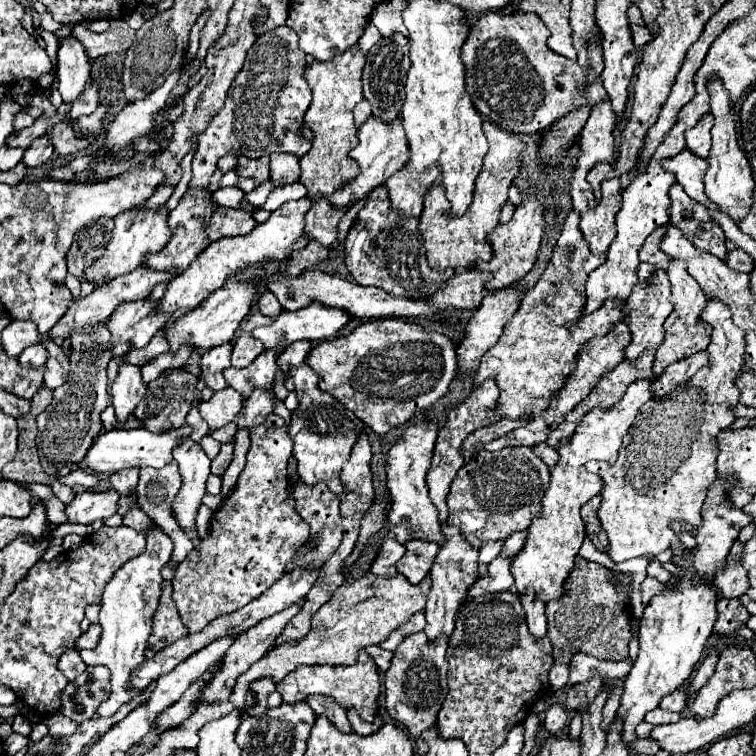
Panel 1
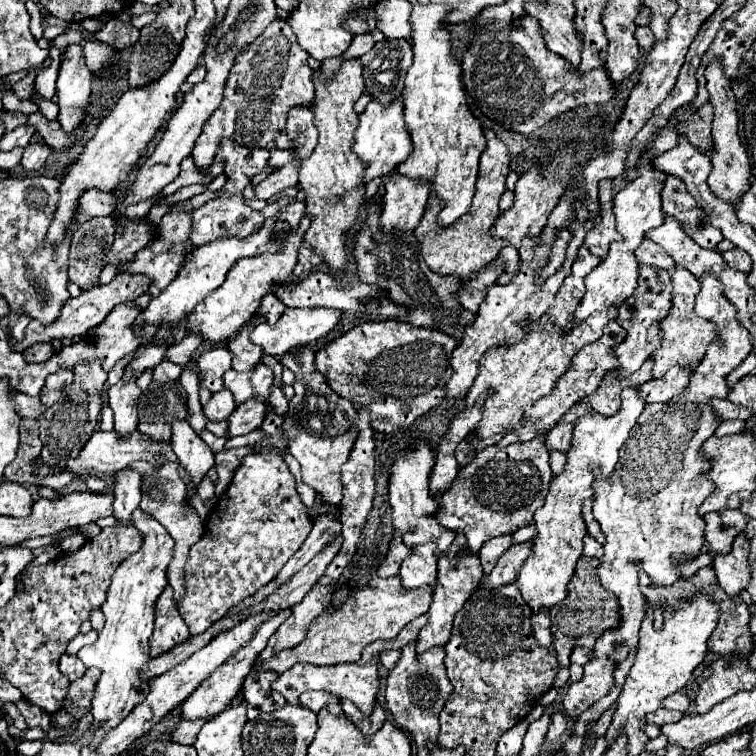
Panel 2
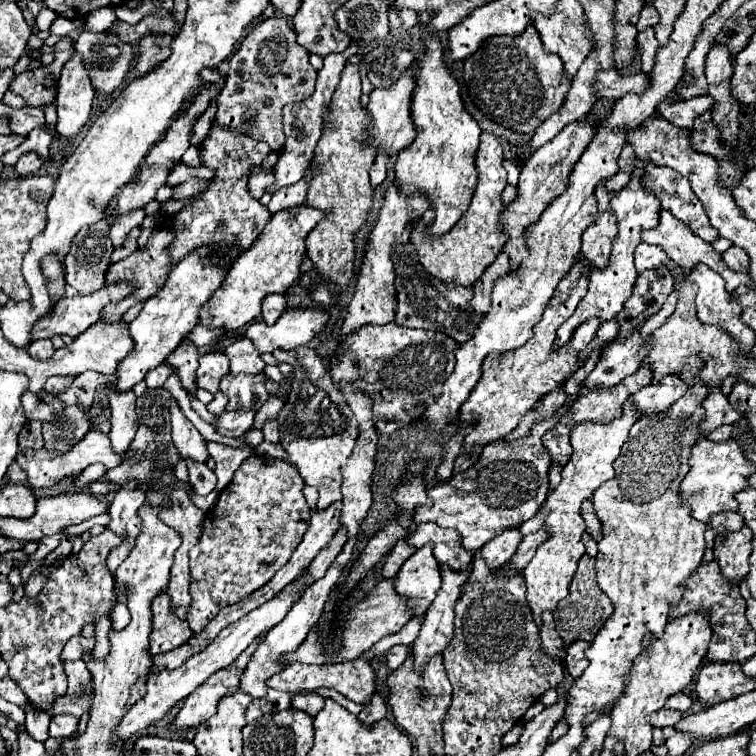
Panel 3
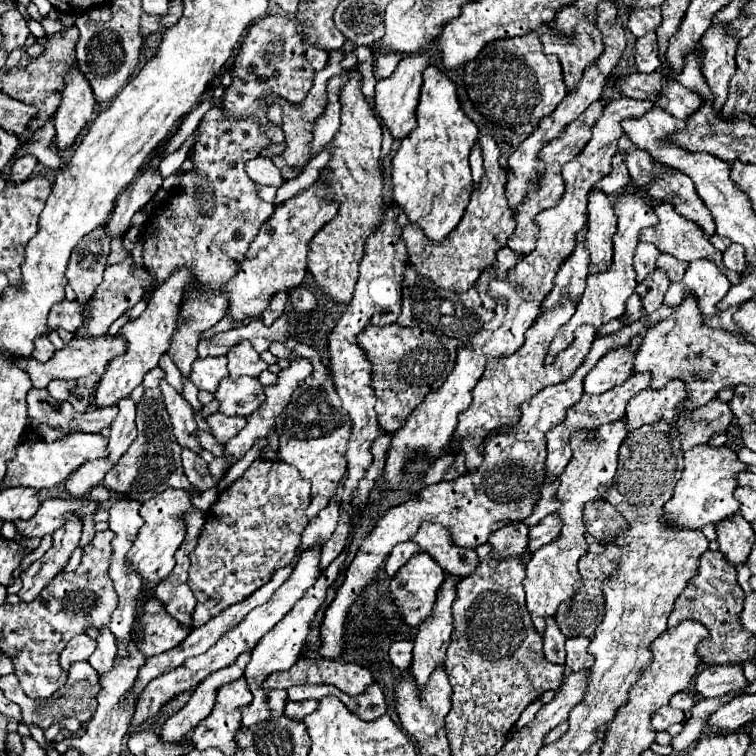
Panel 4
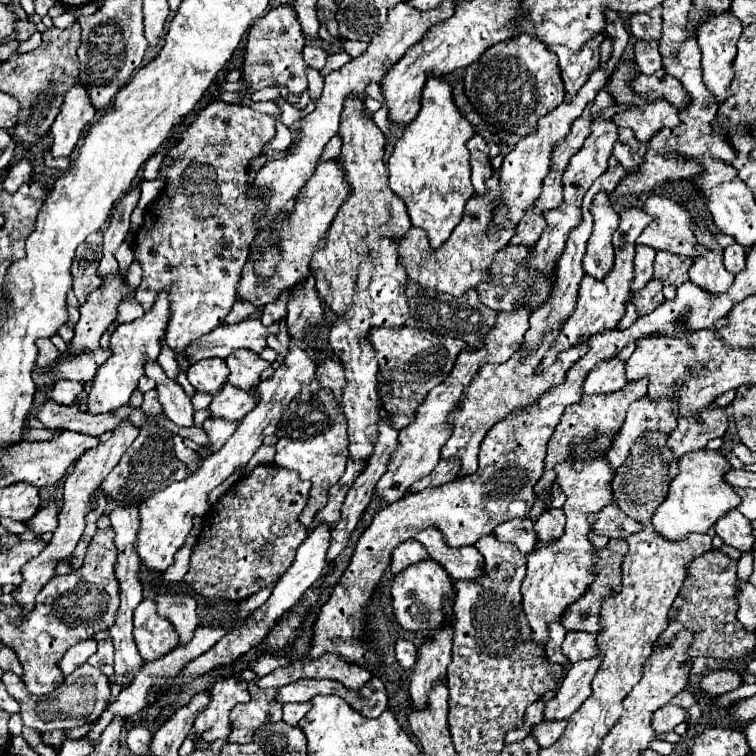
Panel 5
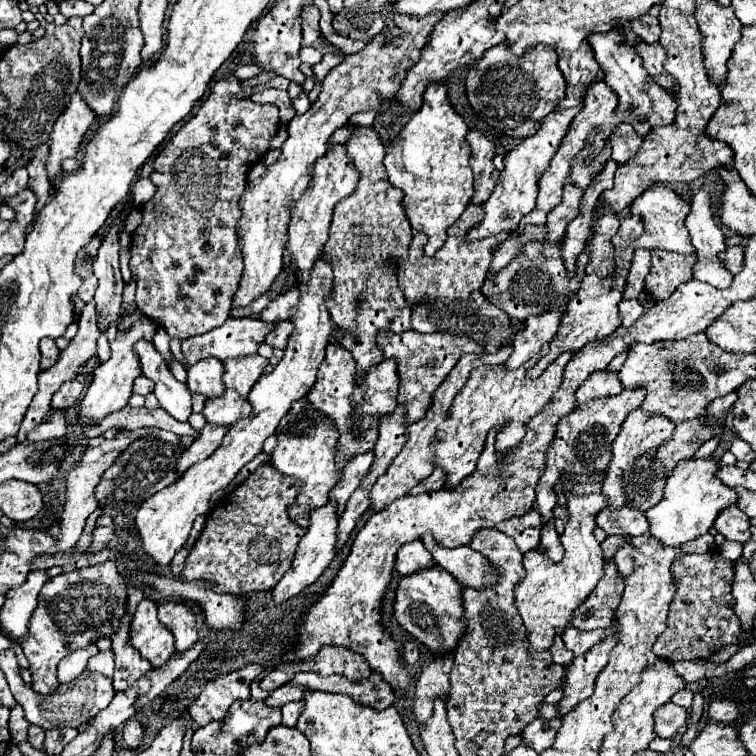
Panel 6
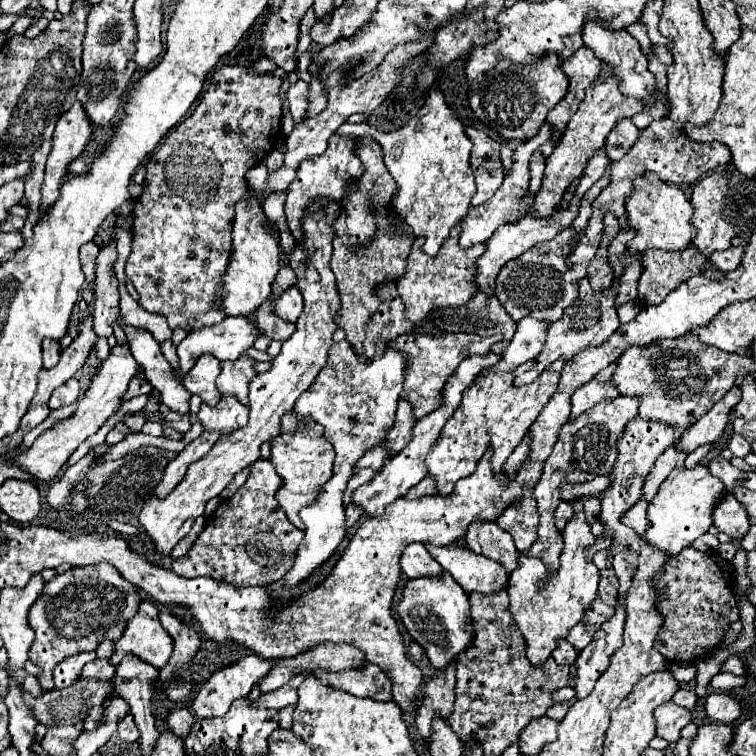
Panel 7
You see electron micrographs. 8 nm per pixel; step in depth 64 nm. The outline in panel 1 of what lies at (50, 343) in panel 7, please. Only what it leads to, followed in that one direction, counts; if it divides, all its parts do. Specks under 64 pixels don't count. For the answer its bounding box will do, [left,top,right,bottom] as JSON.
[18,344,48,368]

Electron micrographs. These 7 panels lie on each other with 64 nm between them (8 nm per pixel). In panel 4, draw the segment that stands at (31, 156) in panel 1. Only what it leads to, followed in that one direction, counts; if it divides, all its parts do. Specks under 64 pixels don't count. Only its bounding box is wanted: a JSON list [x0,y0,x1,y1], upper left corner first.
[12,154,38,184]

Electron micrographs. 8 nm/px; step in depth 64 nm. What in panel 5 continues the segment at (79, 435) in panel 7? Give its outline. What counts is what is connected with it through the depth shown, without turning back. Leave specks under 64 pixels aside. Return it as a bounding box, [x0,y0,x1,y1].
[88,292,170,414]

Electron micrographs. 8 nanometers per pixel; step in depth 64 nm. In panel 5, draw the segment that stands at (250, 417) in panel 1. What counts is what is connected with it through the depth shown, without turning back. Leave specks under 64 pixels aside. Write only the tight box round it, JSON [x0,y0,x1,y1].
[202,418,240,452]

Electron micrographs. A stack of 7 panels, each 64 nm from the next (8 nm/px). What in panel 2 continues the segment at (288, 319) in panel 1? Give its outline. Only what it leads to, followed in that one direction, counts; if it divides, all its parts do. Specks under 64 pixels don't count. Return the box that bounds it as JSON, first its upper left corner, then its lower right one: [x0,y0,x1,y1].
[250,308,342,356]

